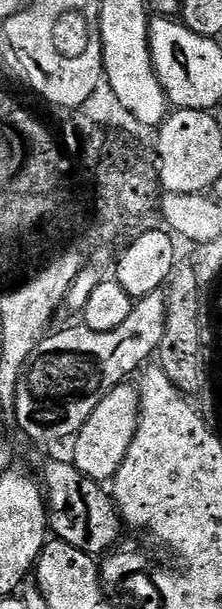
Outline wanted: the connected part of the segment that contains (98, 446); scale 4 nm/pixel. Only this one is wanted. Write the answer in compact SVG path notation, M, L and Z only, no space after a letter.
M130 382L114 387L89 413L89 421L74 436L75 457L73 464L85 476L95 479L99 484L106 484L114 480L117 469L125 461L125 453L129 453L129 445L133 445L133 437L137 433L139 424L139 392Z

